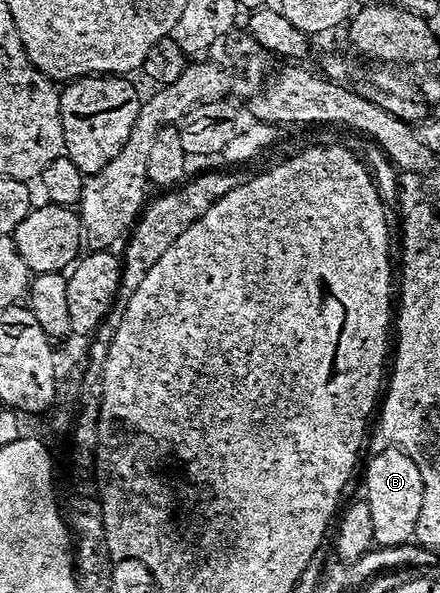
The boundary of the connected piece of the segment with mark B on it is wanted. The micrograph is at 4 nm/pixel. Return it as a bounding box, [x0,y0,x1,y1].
[363,445,423,547]

